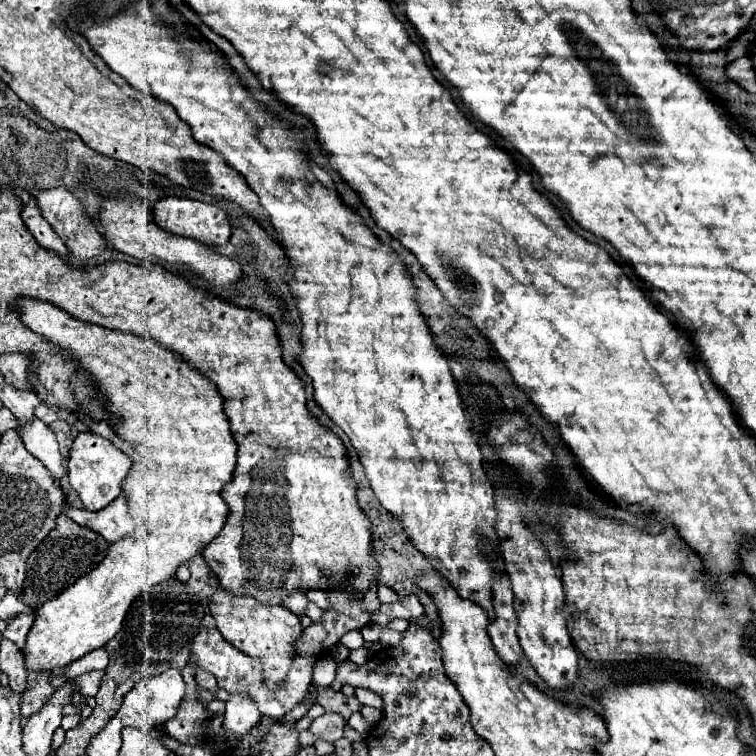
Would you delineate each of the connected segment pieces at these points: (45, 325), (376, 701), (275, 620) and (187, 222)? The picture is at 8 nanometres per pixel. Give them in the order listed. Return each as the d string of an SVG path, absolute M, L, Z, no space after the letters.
M33 298L19 300L17 312L21 314L21 320L27 328L67 348L71 356L81 364L81 368L93 376L99 390L105 394L107 410L121 418L117 424L113 424L113 430L121 438L133 442L141 454L137 472L131 472L123 484L131 514L139 522L135 534L111 544L105 560L91 574L79 578L73 586L69 586L53 600L43 602L35 612L35 622L21 650L25 656L25 666L27 670L53 670L67 666L69 662L97 648L103 648L107 640L119 632L127 608L133 600L137 600L141 592L153 584L171 580L179 564L185 564L189 558L193 558L221 532L229 512L225 500L221 498L221 490L233 474L237 444L229 432L229 422L223 412L223 398L219 396L213 382L191 368L173 350L167 348L165 352L165 346L157 340L121 330L109 330L91 322L81 322L61 308Z
M356 688L355 696L362 705L368 705L377 709L383 709L382 698L373 691L366 688Z
M223 588L217 590L211 602L211 616L215 618L217 630L225 636L229 644L239 648L243 654L261 660L263 664L263 678L269 688L281 688L287 672L291 668L293 656L295 656L295 640L299 638L303 626L301 618L295 616L291 610L285 606L275 606L275 608L265 608L251 596L239 596L233 598L229 596Z
M169 196L159 200L153 206L153 220L159 228L177 234L177 236L187 236L193 238L201 244L207 246L223 246L229 242L231 236L231 228L229 228L229 220L227 214L213 204L205 204L205 202L197 202L197 200L189 200L189 198L177 198L177 196Z

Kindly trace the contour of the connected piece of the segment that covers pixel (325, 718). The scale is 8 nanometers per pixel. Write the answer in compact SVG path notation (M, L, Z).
M331 712L315 718L309 726L315 738L321 738L321 740L339 740L343 736L343 728L345 728L343 716L331 714Z

